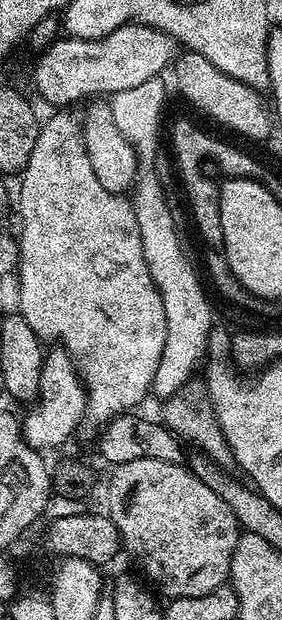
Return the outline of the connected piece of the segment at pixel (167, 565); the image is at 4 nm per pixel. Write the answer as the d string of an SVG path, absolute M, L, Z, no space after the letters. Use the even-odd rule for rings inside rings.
M138 458L118 463L107 482L106 513L119 533L122 549L143 565L168 599L205 596L231 576L231 561L241 527L233 508L186 465Z

